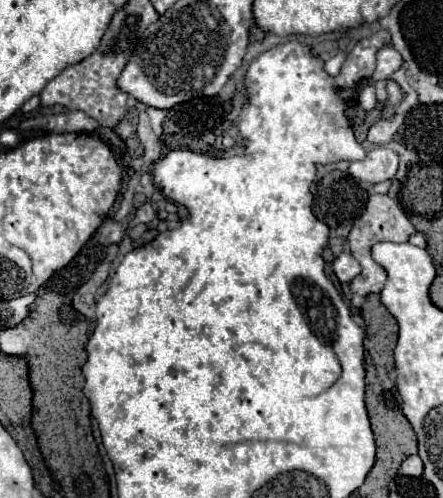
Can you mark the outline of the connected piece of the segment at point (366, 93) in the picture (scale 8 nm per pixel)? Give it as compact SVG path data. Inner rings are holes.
M366 86L366 88L358 94L358 104L360 104L366 112L370 112L370 110L374 110L374 106L376 106L374 98L376 98L374 88L372 88L372 86Z

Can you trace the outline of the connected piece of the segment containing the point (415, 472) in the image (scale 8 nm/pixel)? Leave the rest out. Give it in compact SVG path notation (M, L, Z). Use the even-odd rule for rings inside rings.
M408 456L408 458L404 458L402 472L406 476L422 476L422 470L424 470L424 466L422 466L420 456Z

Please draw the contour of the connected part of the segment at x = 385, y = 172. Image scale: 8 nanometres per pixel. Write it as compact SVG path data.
M376 146L366 152L364 160L350 162L348 174L360 182L376 184L384 180L392 180L398 170L398 154L386 146Z

